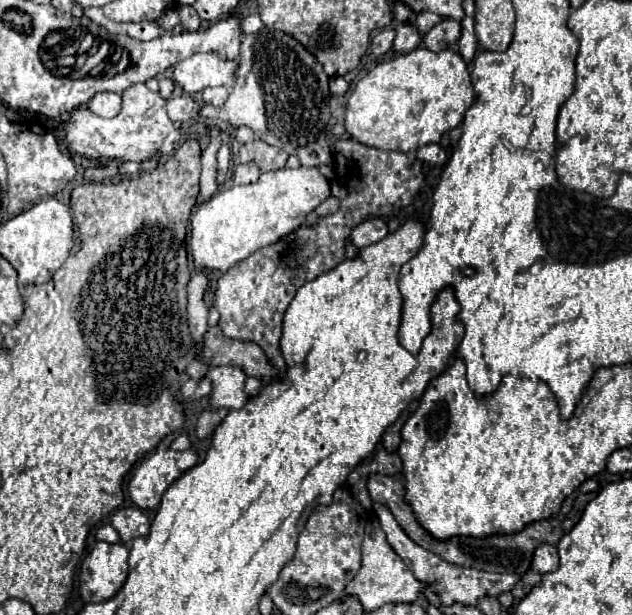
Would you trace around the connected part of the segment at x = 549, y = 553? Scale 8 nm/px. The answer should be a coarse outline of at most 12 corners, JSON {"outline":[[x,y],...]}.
{"outline":[[557,548],[535,550],[531,570],[549,574],[559,568]]}

